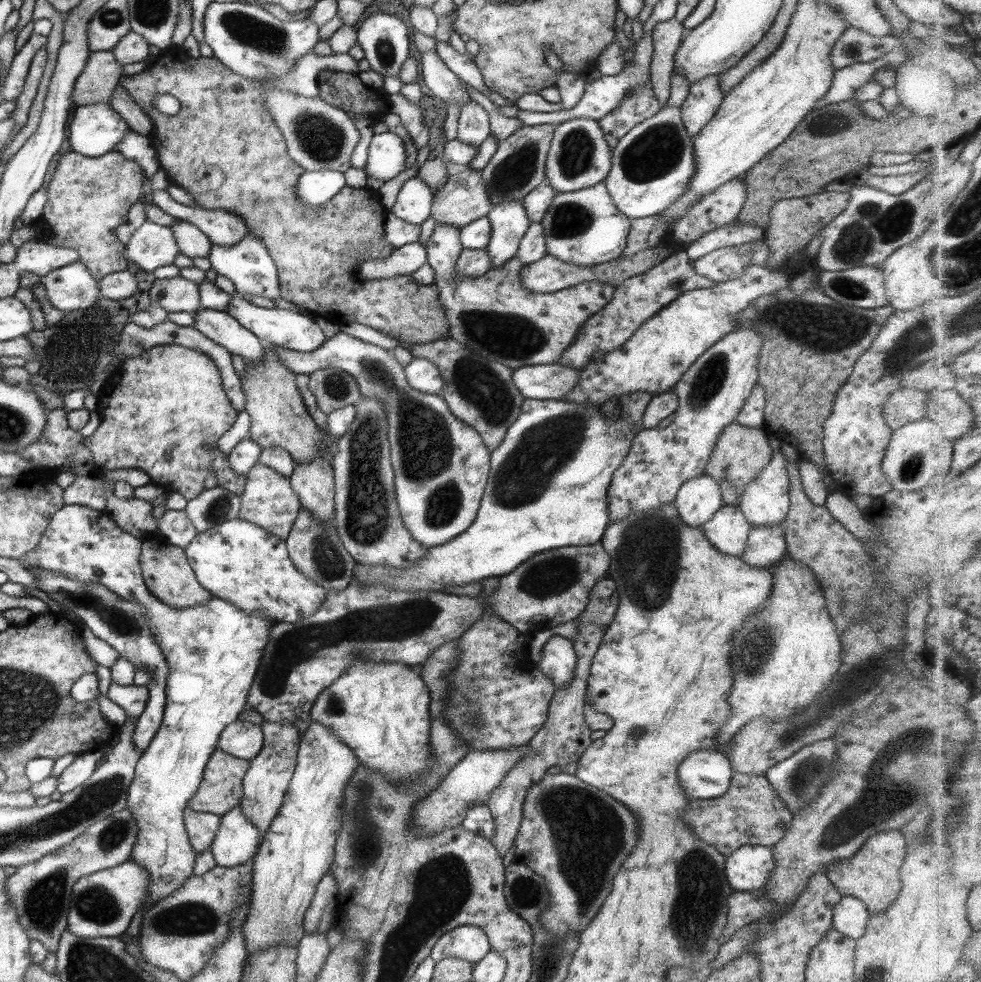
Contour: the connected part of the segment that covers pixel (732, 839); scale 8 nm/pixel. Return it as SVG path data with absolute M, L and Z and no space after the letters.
M732 774L727 790L717 798L689 799L681 810L684 823L695 838L727 857L743 845L771 848L790 827L791 813L783 807L764 775Z

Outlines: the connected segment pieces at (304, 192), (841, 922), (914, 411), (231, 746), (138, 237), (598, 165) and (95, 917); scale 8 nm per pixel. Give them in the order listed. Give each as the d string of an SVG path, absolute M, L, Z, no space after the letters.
M305 170L296 184L296 195L306 207L331 200L343 187L343 173L336 170Z
M841 895L832 910L831 927L847 938L858 940L869 916L866 906L854 896Z
M897 388L887 396L881 406L885 424L894 431L907 422L924 418L927 391Z
M237 719L221 731L216 748L234 758L251 761L261 751L262 741L260 725Z
M145 221L134 230L124 246L124 257L150 273L159 266L172 264L178 253L175 239L167 226Z
M572 118L557 124L544 164L545 184L562 193L589 188L601 182L611 168L610 151L597 120Z
M130 860L115 868L106 868L79 878L72 887L66 929L82 937L118 937L125 932L129 920L137 912L147 890L147 873Z

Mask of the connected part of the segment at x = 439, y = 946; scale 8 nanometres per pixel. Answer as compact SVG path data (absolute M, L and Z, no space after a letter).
M457 926L442 934L431 947L430 957L433 962L454 956L473 965L478 963L490 950L485 933L477 926Z

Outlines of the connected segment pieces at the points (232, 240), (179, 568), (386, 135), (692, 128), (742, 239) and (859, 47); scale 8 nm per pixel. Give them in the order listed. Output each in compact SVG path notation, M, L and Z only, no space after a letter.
M165 189L150 191L154 209L172 218L194 224L210 243L233 246L248 233L242 218L224 210L203 210L197 206L184 206L171 199Z
M159 531L140 540L140 544L139 569L142 581L159 602L169 608L187 608L203 604L212 597L212 594L197 582L183 549L169 545Z
M389 131L374 134L368 146L364 172L385 182L406 168L405 159L402 140L396 134Z
M709 75L691 83L688 95L681 103L681 120L687 134L695 136L715 114L723 98L718 75Z
M731 222L728 225L717 227L715 230L705 232L689 244L684 251L688 260L693 263L705 254L713 252L713 250L739 246L763 238L764 229L753 225L740 225L737 222Z
M849 27L834 42L829 64L835 71L854 63L867 63L900 46L900 36L871 36L855 27Z

